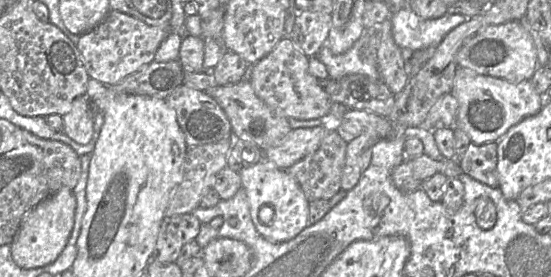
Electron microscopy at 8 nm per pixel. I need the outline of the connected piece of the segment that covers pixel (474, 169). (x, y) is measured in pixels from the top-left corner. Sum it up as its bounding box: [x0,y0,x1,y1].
[460,142,498,187]

